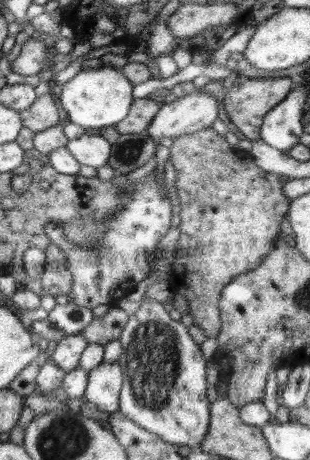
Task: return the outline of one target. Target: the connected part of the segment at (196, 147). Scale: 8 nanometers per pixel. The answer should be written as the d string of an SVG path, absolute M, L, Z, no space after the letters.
M211 127L175 137L170 147L170 159L178 171L175 187L181 207L178 214L180 237L171 262L171 290L187 301L193 324L208 337L217 336L221 330L218 307L221 291L232 278L259 266L263 257L276 247L281 221L288 214L292 200L283 194L289 178L261 170L249 152L232 149L225 138Z

